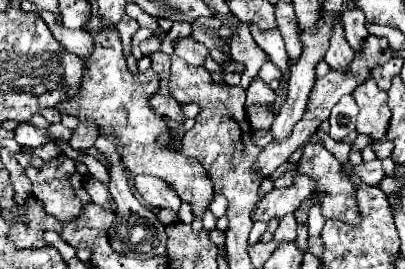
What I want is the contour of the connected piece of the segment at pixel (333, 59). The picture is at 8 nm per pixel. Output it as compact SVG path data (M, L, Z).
M336 20L336 28L332 32L332 44L330 44L324 60L328 62L328 66L332 70L338 70L338 72L348 72L350 62L354 60L354 52L352 52L352 48L348 48L348 44L344 40L344 30L338 20Z

